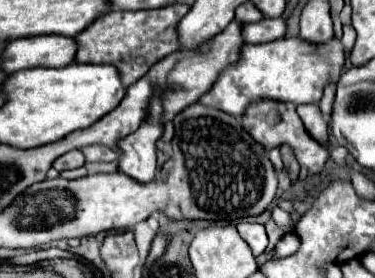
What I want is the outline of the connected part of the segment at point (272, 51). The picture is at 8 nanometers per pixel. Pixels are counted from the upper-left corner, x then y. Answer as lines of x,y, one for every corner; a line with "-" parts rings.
283,36
275,42
243,46
239,62
231,70
223,70
223,78
199,98
201,104
223,110
233,116
241,116
249,102
257,98
273,98
293,104
315,104
321,100
325,86
335,82
345,64
345,52
341,40
335,36
323,44
311,44
301,36

